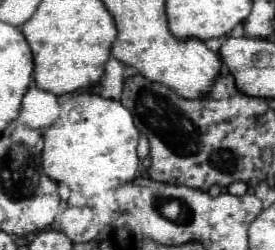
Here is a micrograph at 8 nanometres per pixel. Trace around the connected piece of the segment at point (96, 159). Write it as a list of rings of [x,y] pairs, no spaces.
[[[89,92],[71,96],[61,104],[59,120],[47,128],[43,138],[45,174],[83,196],[117,188],[137,176],[139,130],[133,122],[133,114],[119,100],[107,100]]]

